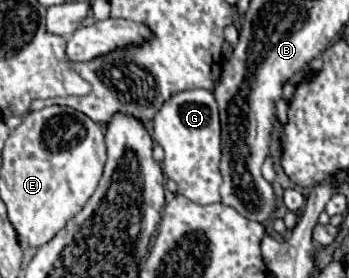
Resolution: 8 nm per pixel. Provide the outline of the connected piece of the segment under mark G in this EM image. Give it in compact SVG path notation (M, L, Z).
M208 90L176 92L162 104L152 120L152 138L164 148L164 172L178 184L178 194L196 204L220 202L220 118L218 104Z

